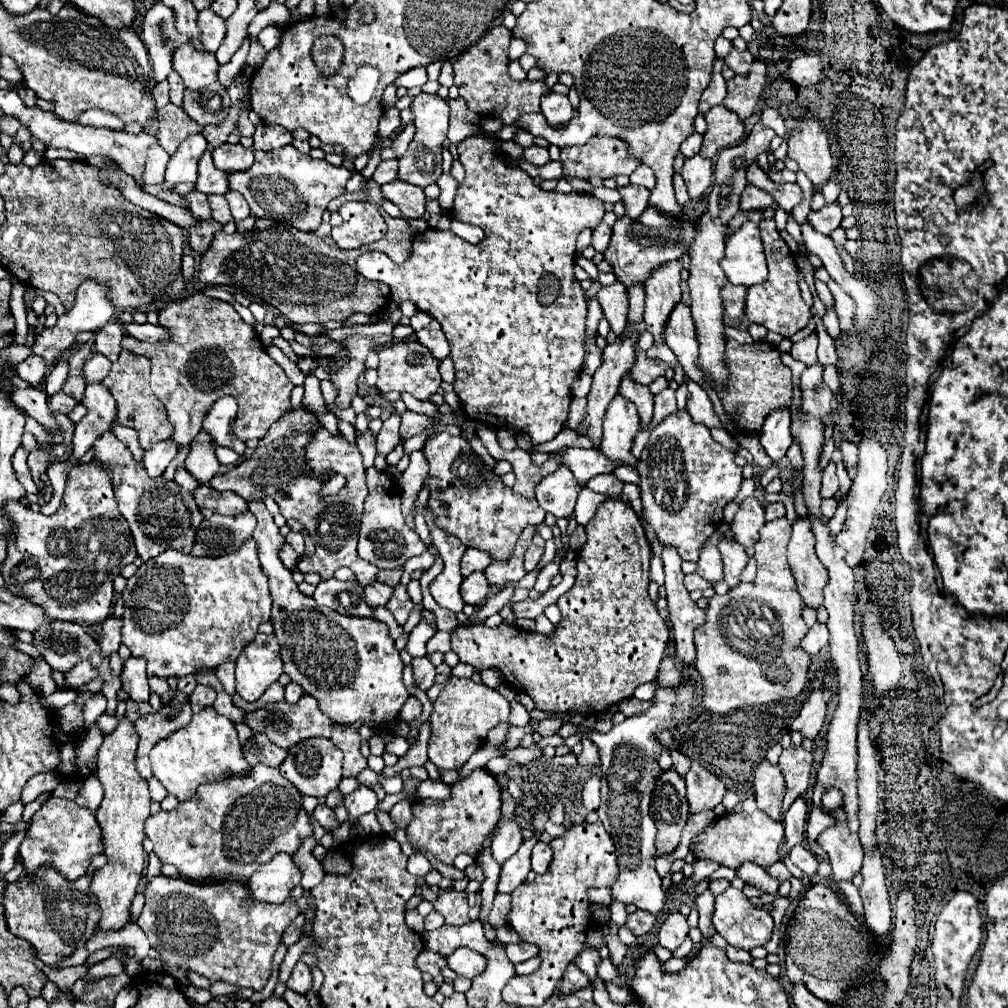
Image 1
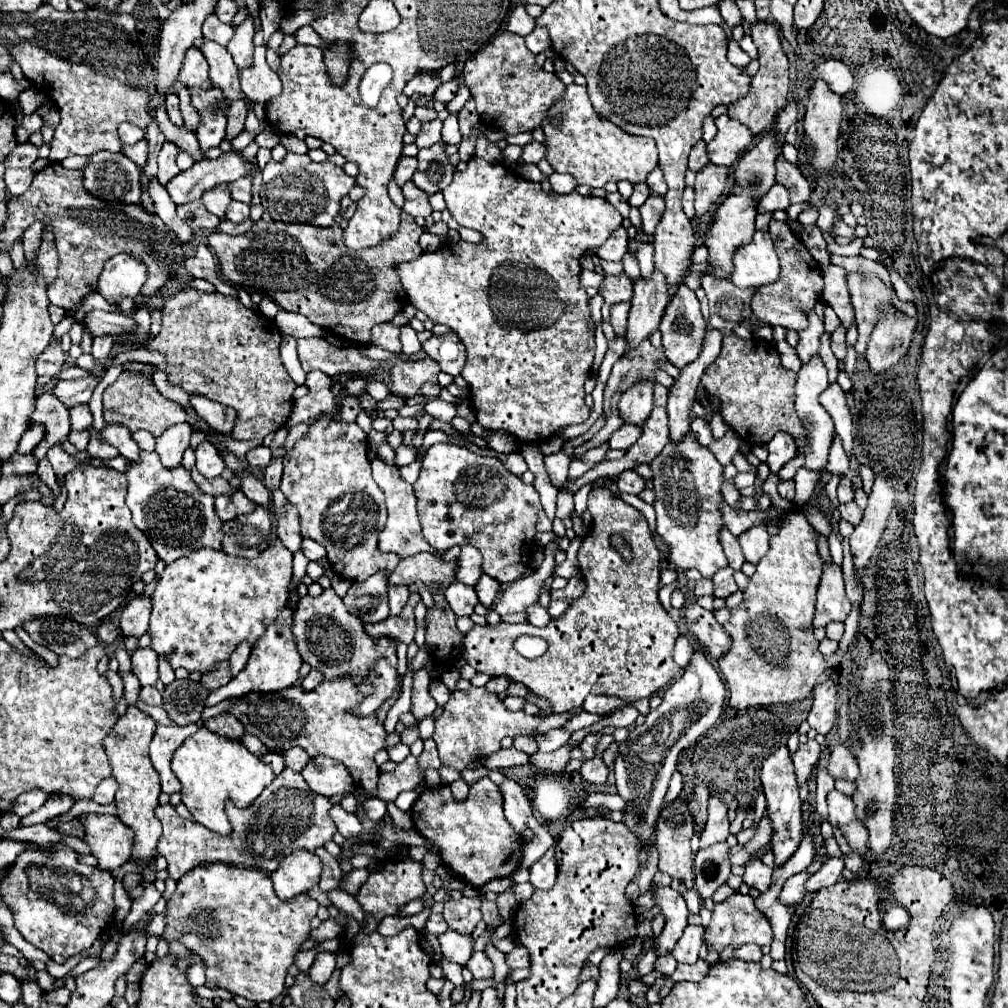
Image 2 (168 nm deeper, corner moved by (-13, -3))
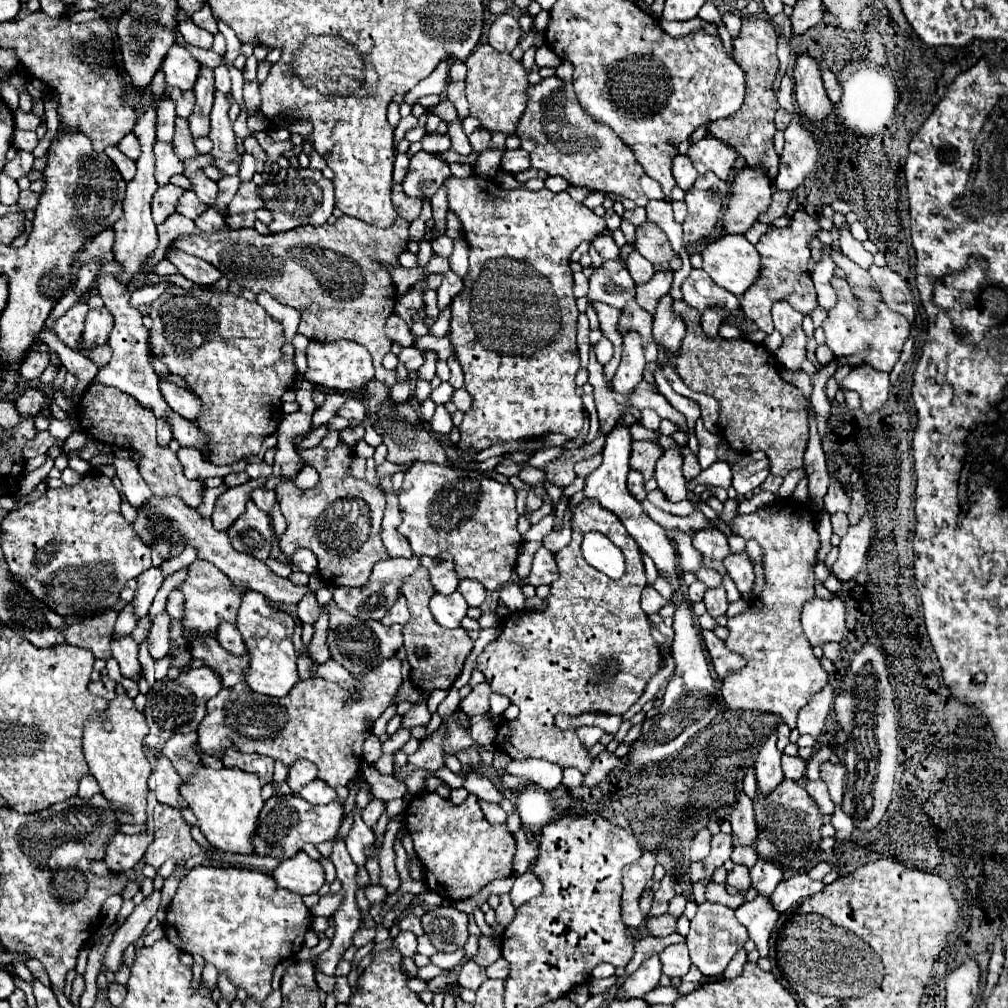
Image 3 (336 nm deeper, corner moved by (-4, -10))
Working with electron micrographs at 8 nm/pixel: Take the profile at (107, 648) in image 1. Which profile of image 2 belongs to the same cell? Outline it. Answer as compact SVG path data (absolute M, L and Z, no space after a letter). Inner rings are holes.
M137 595L127 603L127 607L121 613L121 633L125 637L137 635L141 637L149 629L149 615L151 615L151 597L149 595Z

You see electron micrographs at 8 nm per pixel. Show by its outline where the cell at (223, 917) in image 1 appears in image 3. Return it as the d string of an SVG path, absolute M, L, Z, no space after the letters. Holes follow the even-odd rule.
M198 866L198 868L190 870L190 872L180 880L178 890L176 890L176 896L172 898L172 902L170 902L168 910L166 910L164 930L166 930L166 938L168 938L172 944L176 944L182 952L200 954L206 962L214 964L220 974L226 974L228 980L230 980L236 988L246 990L252 1000L256 1000L258 1004L262 1004L262 1000L266 1000L266 996L272 992L270 982L272 982L272 972L274 972L276 964L282 962L282 960L286 960L286 958L296 956L296 952L302 948L302 944L304 944L304 932L310 928L310 918L312 918L312 914L310 914L310 910L304 906L302 896L292 894L292 892L288 892L288 890L280 890L280 888L274 884L274 880L272 880L268 874L260 872L260 870L248 870L248 868L242 868L242 866Z

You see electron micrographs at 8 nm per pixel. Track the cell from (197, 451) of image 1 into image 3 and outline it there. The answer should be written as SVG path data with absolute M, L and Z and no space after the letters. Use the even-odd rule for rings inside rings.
M180 448L178 450L178 460L182 462L184 476L190 478L190 480L206 480L210 476L224 476L224 474L230 474L234 470L242 472L246 468L244 460L240 460L232 466L214 466L212 462L204 460L202 454L194 448Z

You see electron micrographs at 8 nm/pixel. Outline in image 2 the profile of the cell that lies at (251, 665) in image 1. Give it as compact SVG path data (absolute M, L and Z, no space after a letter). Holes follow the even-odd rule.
M289 607L281 609L275 621L267 621L265 633L253 645L253 651L251 651L251 657L249 657L249 663L245 665L245 669L237 677L233 677L227 685L223 685L221 689L211 691L207 697L207 705L217 705L223 699L239 697L239 695L245 695L247 691L271 693L271 691L283 691L283 689L295 685L299 679L299 669L303 665L303 659L297 651L297 643L291 633L291 625L293 625L293 611Z

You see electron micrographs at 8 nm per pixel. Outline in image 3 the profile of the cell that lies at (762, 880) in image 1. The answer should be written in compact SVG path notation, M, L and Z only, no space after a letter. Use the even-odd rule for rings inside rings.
M734 866L732 872L728 872L728 884L732 884L736 890L750 890L750 872L746 866Z

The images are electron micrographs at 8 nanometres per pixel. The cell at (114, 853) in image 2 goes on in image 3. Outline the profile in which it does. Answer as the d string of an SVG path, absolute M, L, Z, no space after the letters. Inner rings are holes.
M116 832L110 840L110 844L106 848L106 856L104 856L108 870L112 870L112 872L132 870L134 864L138 864L138 860L144 856L150 842L152 842L152 836L146 832L134 834L134 836Z

